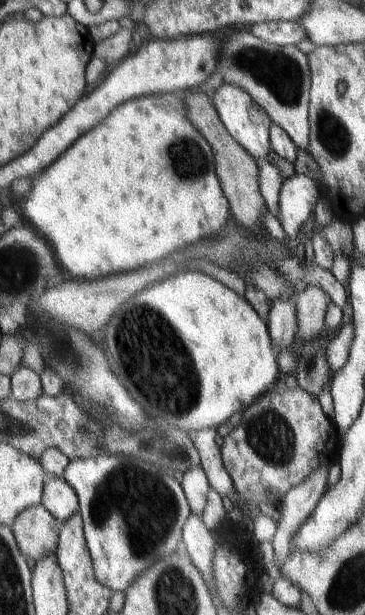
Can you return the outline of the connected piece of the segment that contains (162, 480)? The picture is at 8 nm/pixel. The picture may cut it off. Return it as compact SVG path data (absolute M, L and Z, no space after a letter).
M100 453L70 461L60 478L78 496L94 575L112 593L125 592L139 575L177 550L191 509L181 483L165 469L138 457Z

